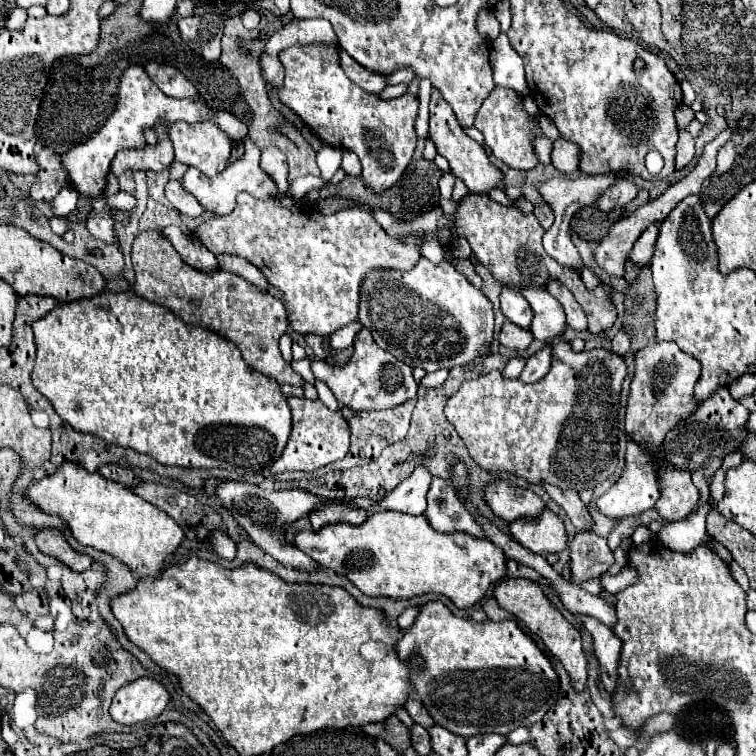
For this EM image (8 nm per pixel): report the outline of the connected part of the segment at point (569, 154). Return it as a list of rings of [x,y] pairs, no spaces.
[[[566,139],[554,141],[552,149],[552,165],[562,173],[578,173],[580,171],[580,147]]]

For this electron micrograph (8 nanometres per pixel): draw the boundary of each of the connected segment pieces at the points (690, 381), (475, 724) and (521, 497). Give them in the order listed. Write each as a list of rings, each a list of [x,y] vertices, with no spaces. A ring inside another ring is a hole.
[[[650,343],[636,353],[636,373],[630,385],[630,397],[626,407],[626,433],[636,443],[644,443],[656,449],[666,431],[676,425],[678,419],[686,419],[696,411],[692,403],[692,391],[700,375],[700,363],[690,355],[684,355],[676,343]]]
[[[430,601],[422,605],[418,619],[400,637],[398,655],[408,659],[420,655],[426,661],[424,671],[412,671],[412,683],[416,697],[424,703],[434,721],[462,737],[498,733],[508,735],[518,727],[530,727],[544,719],[544,715],[556,705],[560,695],[560,679],[550,663],[548,655],[536,645],[536,641],[526,635],[516,621],[472,621],[456,617],[442,601]]]
[[[504,481],[488,485],[484,499],[492,507],[492,511],[506,521],[538,517],[540,511],[546,509],[544,501],[538,495],[534,495],[532,491],[514,489]]]

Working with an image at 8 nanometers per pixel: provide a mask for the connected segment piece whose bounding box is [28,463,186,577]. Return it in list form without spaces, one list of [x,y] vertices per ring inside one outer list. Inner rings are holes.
[[[64,463],[52,475],[34,481],[28,487],[28,497],[42,511],[60,515],[80,543],[114,555],[138,577],[160,575],[164,559],[186,539],[182,527],[172,517],[138,497],[130,487],[108,481],[98,471],[90,473],[78,463]]]

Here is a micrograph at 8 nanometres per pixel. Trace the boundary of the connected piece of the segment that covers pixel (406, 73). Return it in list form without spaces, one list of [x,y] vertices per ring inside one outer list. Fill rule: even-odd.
[[[400,67],[396,73],[392,73],[388,77],[388,85],[394,85],[394,83],[410,83],[412,79],[416,79],[416,73],[410,67]]]

